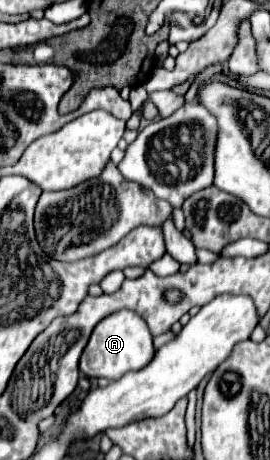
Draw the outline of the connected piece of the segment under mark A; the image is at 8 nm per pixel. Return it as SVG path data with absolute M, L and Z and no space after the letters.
M123 309L107 315L107 319L101 319L95 325L95 331L91 331L91 339L87 341L87 347L83 349L83 355L79 359L79 369L87 377L105 377L113 381L127 371L137 371L145 367L153 359L153 353L153 337L147 323L139 315L135 315L135 311Z

